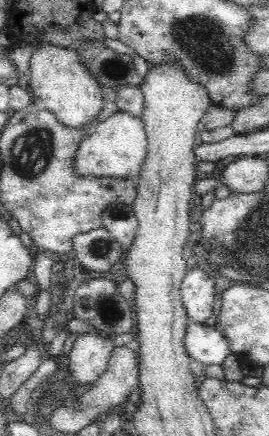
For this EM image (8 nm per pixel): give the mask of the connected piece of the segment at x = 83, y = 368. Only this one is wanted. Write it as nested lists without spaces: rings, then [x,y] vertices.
[[[98,334],[81,335],[69,351],[70,381],[78,385],[96,382],[104,373],[114,351],[113,339],[103,339]]]

